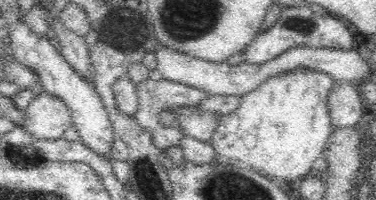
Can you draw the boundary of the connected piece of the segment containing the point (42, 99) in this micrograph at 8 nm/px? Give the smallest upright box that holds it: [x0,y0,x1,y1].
[21,93,73,141]

